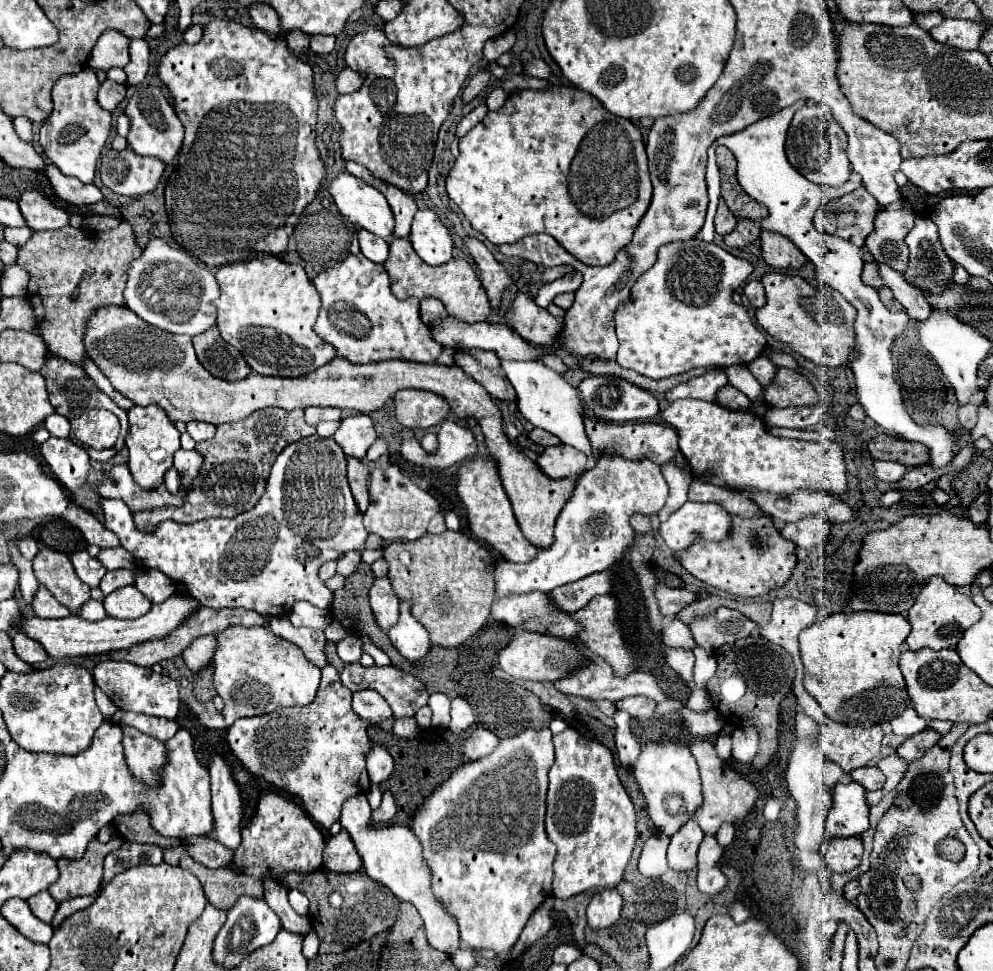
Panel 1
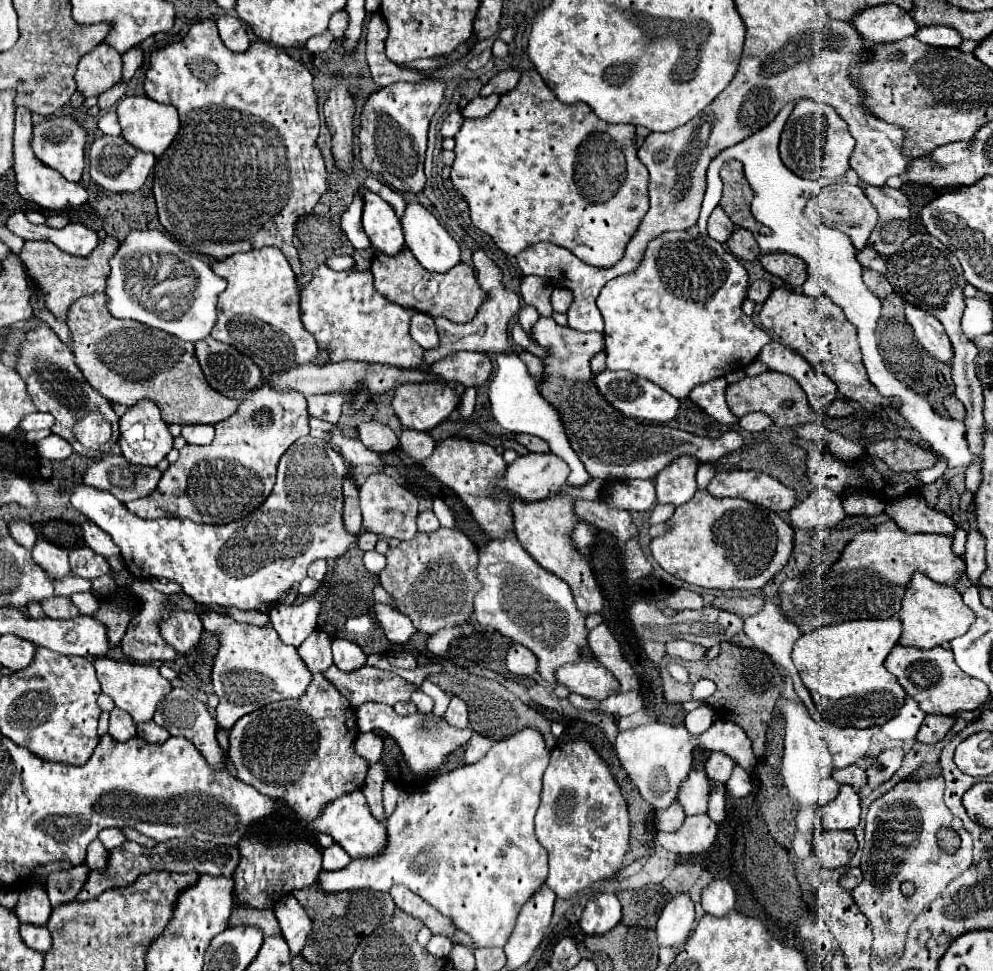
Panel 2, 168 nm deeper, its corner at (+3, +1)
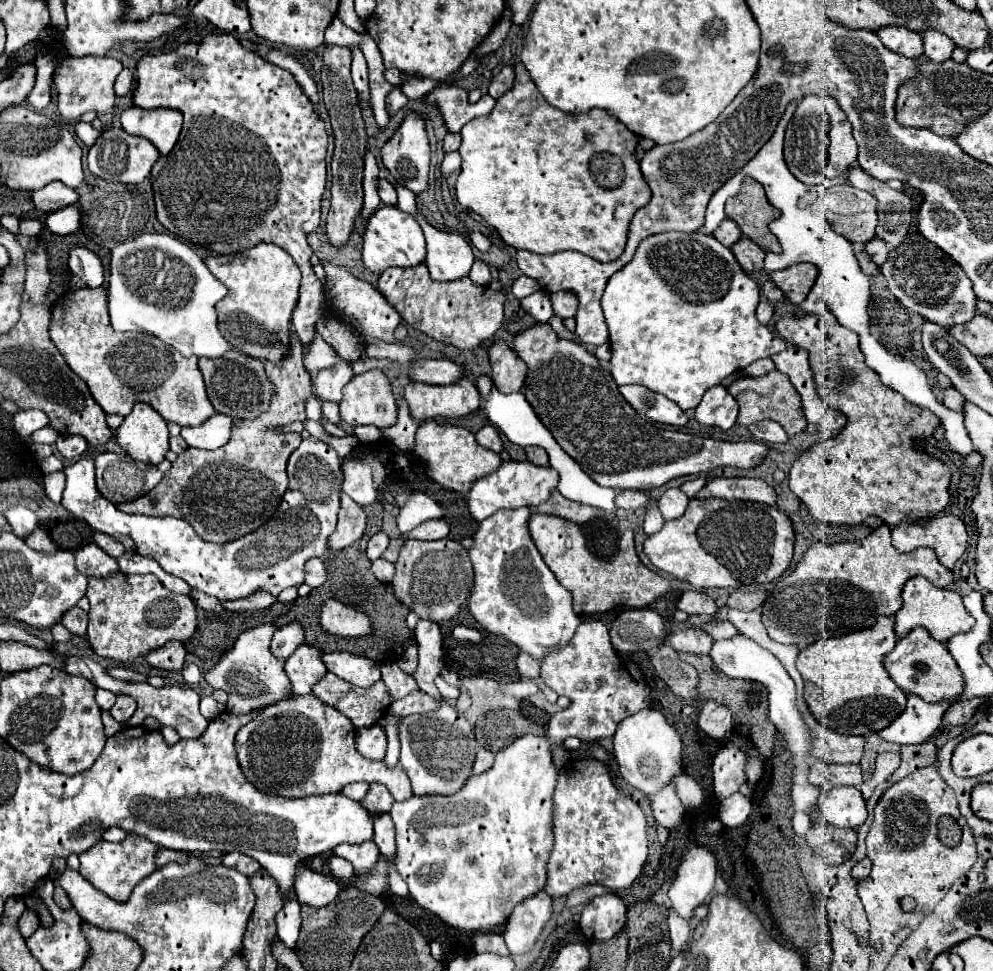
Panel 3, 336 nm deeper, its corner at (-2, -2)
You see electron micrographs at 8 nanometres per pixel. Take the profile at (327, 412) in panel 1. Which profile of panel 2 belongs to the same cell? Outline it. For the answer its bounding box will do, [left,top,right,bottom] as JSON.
[308,393,344,423]

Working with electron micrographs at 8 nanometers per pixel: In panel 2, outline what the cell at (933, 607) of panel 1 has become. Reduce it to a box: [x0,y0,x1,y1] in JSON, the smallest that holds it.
[898,573,974,649]

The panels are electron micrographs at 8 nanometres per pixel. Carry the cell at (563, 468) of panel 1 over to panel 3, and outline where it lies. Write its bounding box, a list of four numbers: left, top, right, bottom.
[469,462,559,520]

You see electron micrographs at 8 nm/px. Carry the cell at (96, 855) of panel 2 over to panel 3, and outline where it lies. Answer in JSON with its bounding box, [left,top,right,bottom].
[79,834,159,902]

